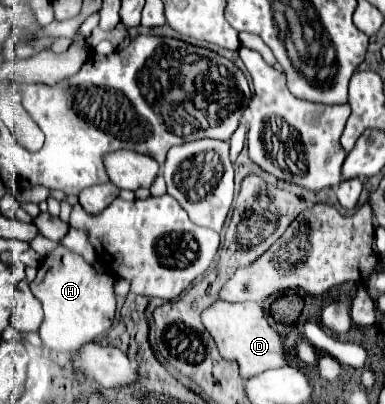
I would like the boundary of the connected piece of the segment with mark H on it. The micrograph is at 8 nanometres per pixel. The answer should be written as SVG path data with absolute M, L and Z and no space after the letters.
M61 244L41 262L37 278L31 282L31 292L45 310L39 336L47 348L57 352L79 352L81 346L105 332L115 316L113 278L109 274L97 274L91 264Z

